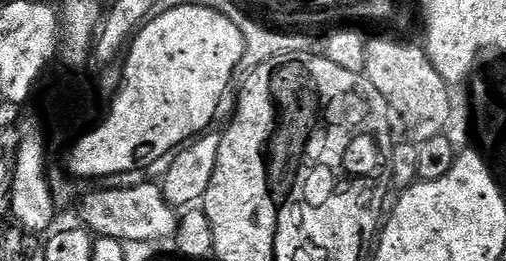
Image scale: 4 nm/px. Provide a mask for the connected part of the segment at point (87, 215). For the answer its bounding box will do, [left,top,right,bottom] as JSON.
[81,183,179,242]

